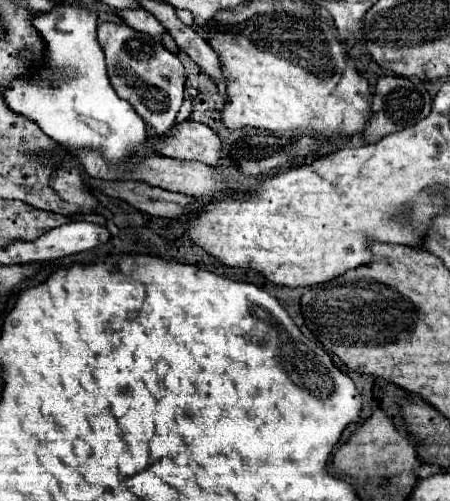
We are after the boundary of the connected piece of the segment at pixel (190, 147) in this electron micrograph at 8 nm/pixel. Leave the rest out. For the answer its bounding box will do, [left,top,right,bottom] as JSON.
[151,121,223,165]

